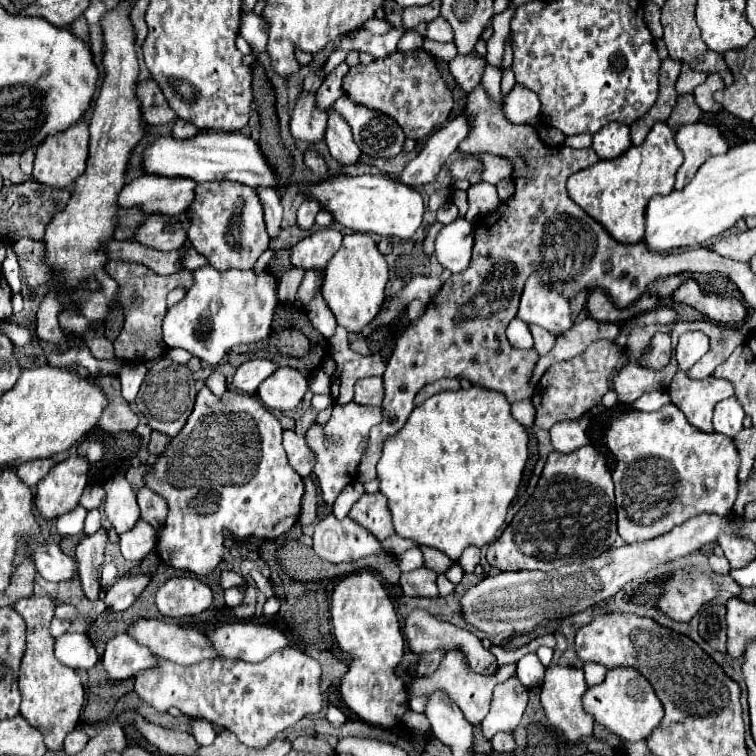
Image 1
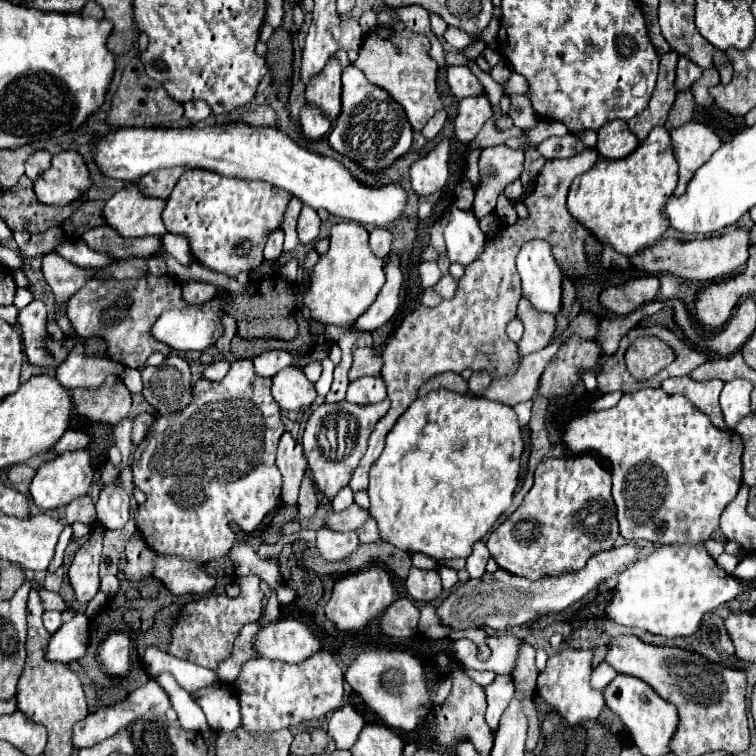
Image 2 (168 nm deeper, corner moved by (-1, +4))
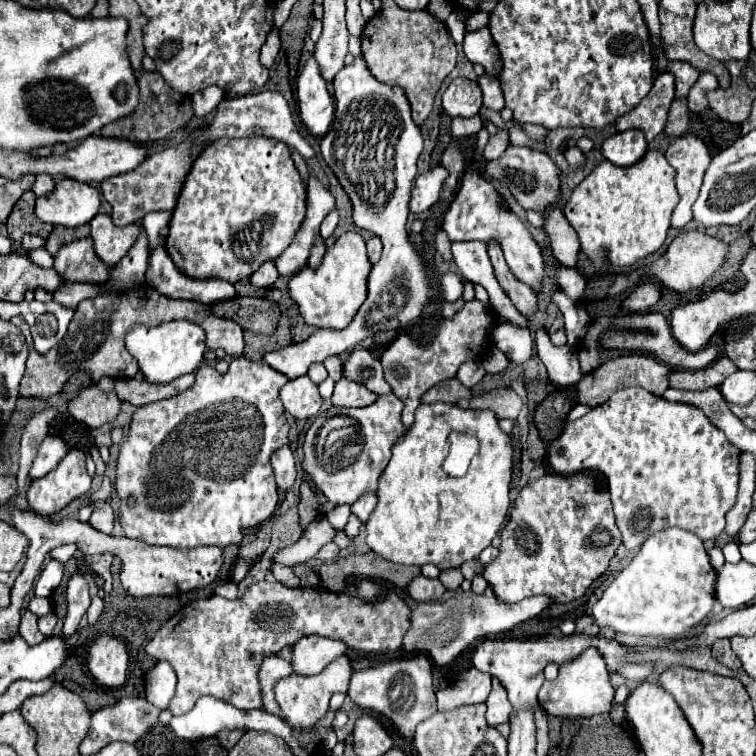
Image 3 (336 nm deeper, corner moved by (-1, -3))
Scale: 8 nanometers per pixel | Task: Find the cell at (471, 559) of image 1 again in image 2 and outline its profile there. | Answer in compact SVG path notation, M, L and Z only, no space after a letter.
M476 542L474 544L474 550L472 554L466 558L466 570L470 574L470 578L480 578L486 570L486 562L488 562L490 554L488 554L488 548L484 542Z

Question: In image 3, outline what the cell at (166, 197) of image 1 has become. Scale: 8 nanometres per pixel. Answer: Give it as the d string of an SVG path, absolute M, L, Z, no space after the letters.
M96 215L90 221L90 237L94 241L94 251L102 263L114 267L134 245L140 235L140 225L116 227L110 215Z

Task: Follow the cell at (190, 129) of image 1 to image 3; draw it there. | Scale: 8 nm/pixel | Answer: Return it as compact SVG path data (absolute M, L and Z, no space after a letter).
M206 87L206 91L198 91L198 95L192 95L194 115L198 119L204 119L218 107L222 97L224 97L224 91L220 87Z

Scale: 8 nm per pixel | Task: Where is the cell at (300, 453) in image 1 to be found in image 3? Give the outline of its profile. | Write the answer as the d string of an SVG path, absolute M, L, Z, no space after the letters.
M288 445L280 447L278 451L274 451L272 469L274 469L274 475L276 475L276 485L282 491L292 487L292 483L296 479L296 461L294 461L292 449Z

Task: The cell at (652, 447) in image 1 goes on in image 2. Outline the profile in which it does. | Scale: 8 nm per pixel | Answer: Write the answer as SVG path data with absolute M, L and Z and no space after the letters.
M644 388L638 392L630 392L624 394L622 400L610 408L610 410L600 410L600 412L588 412L576 420L572 420L566 428L564 434L564 444L570 450L570 454L578 454L578 452L586 452L586 450L594 450L600 456L606 456L612 464L612 496L614 496L614 504L618 510L618 522L620 522L620 534L628 540L628 542L652 542L652 544L704 544L710 534L718 528L718 520L720 514L724 512L724 508L728 506L728 502L738 494L738 488L742 484L742 440L736 432L730 430L718 430L716 426L712 426L710 418L704 416L700 410L696 410L684 396L670 396L666 394L662 388Z

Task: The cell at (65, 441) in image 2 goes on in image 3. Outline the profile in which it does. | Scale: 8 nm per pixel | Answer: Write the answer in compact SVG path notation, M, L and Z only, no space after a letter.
M56 435L44 437L44 441L38 447L38 455L32 461L32 467L28 471L28 477L38 479L38 477L44 477L46 473L50 473L60 463L60 459L66 455L66 451L68 451L68 447L60 437L56 437Z

